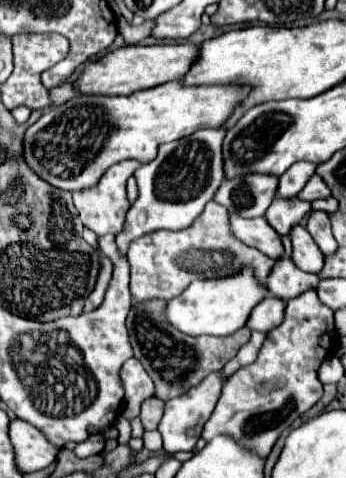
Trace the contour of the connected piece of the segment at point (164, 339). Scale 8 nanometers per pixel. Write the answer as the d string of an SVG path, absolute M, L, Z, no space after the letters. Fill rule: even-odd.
M165 299L133 301L131 311L127 315L127 331L135 359L141 361L141 365L155 383L155 397L169 401L201 383L201 379L205 379L209 373L221 371L225 363L237 355L239 347L243 347L249 341L251 329L243 327L241 331L235 331L229 337L209 337L209 335L189 337L177 331L167 321L165 307L167 307Z

